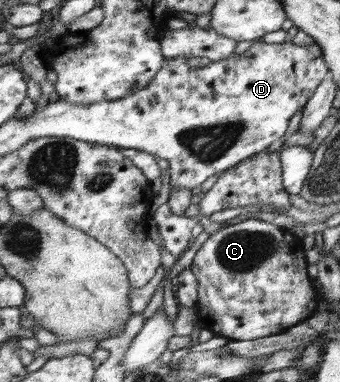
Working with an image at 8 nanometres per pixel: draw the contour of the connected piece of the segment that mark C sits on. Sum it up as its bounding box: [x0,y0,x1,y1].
[191,219,317,341]

